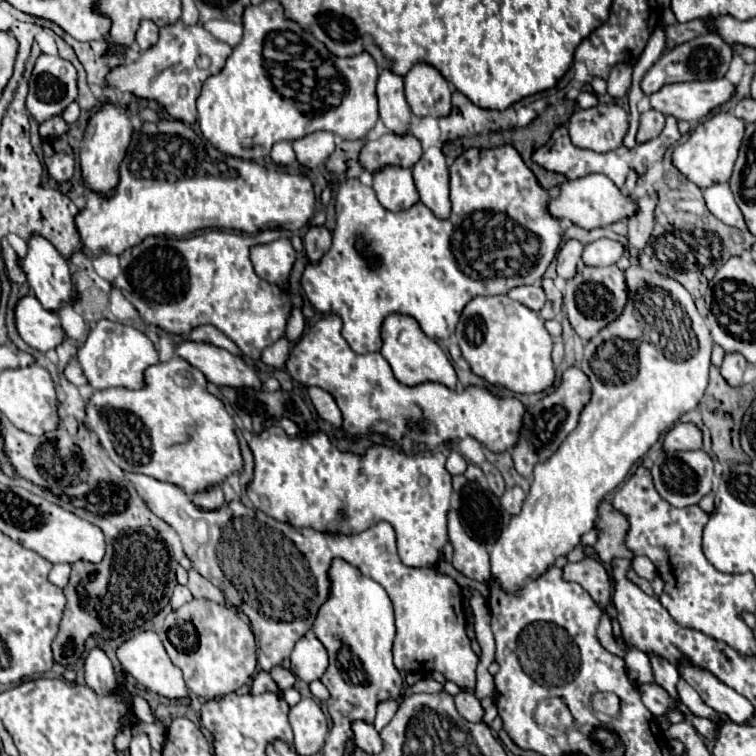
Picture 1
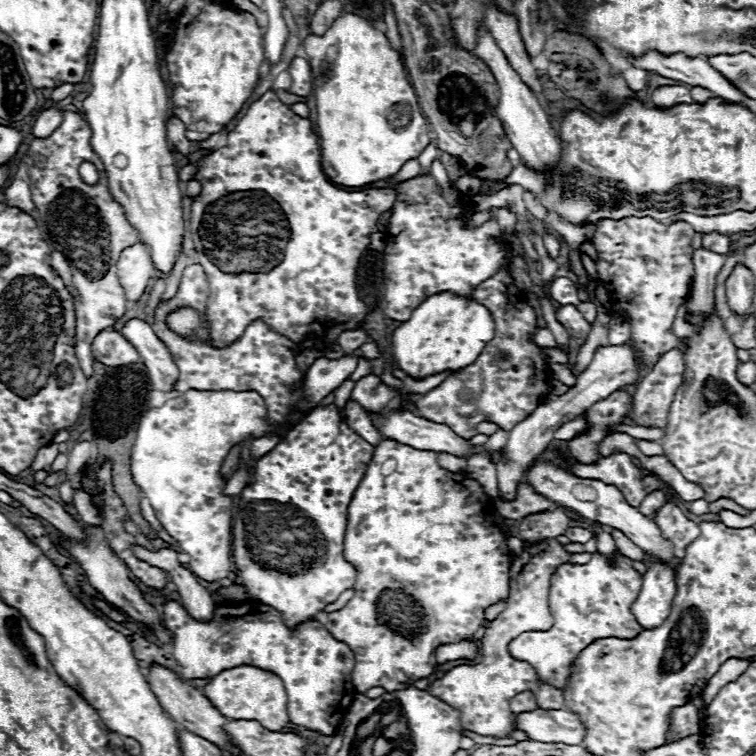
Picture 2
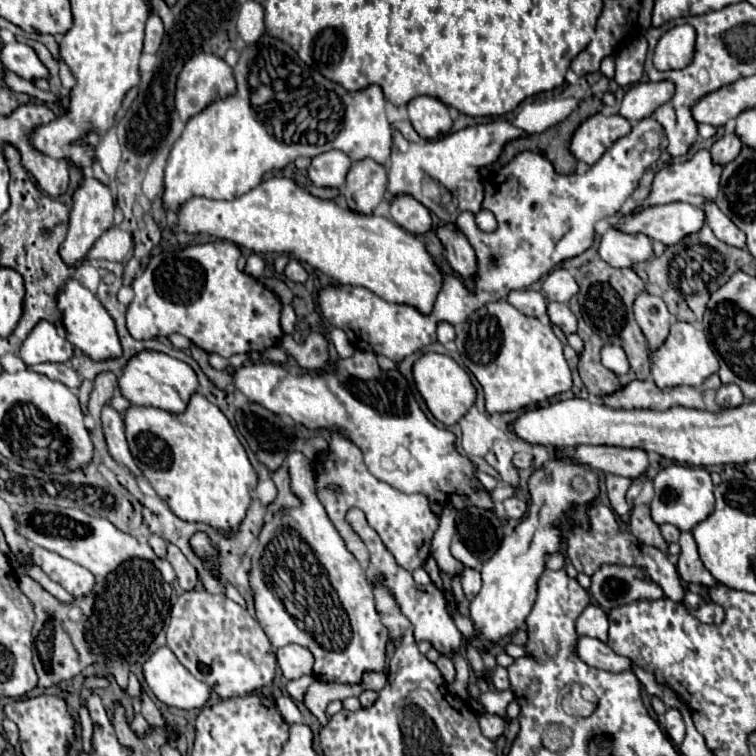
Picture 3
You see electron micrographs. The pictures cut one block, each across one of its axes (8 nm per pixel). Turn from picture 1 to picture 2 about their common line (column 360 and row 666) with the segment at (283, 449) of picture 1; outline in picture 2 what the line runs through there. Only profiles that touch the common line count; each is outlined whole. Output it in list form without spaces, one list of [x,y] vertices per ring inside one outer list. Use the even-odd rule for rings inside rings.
[[[544,538],[542,542],[524,546],[520,556],[512,558],[512,576],[510,576],[510,596],[506,600],[506,608],[500,616],[486,626],[486,634],[480,640],[482,662],[478,664],[462,664],[448,670],[442,678],[434,680],[428,686],[428,692],[442,698],[450,706],[458,706],[462,710],[462,726],[470,732],[482,736],[496,736],[506,738],[516,730],[516,714],[510,710],[510,700],[524,692],[532,690],[536,694],[538,706],[544,710],[560,710],[564,706],[562,692],[540,684],[534,668],[526,662],[514,662],[508,652],[508,644],[526,630],[548,630],[552,626],[552,614],[548,610],[548,590],[550,590],[550,576],[554,570],[568,562],[570,554],[552,538]]]

